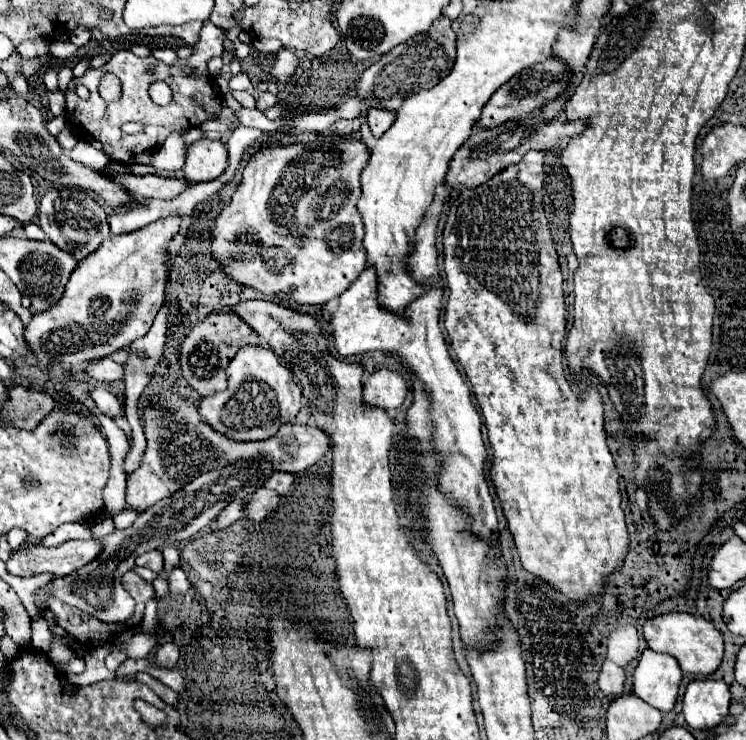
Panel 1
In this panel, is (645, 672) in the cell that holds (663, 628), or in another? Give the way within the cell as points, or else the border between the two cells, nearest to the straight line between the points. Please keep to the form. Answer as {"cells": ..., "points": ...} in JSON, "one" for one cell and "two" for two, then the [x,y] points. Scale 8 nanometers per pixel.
{"cells":"two","points":[[648,648],[658,653],[672,655],[674,659],[677,659],[683,674]]}

